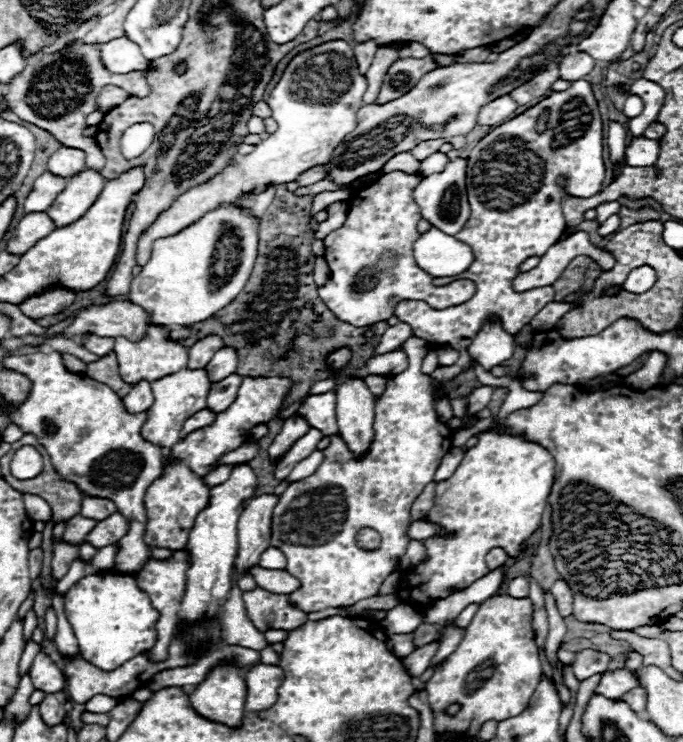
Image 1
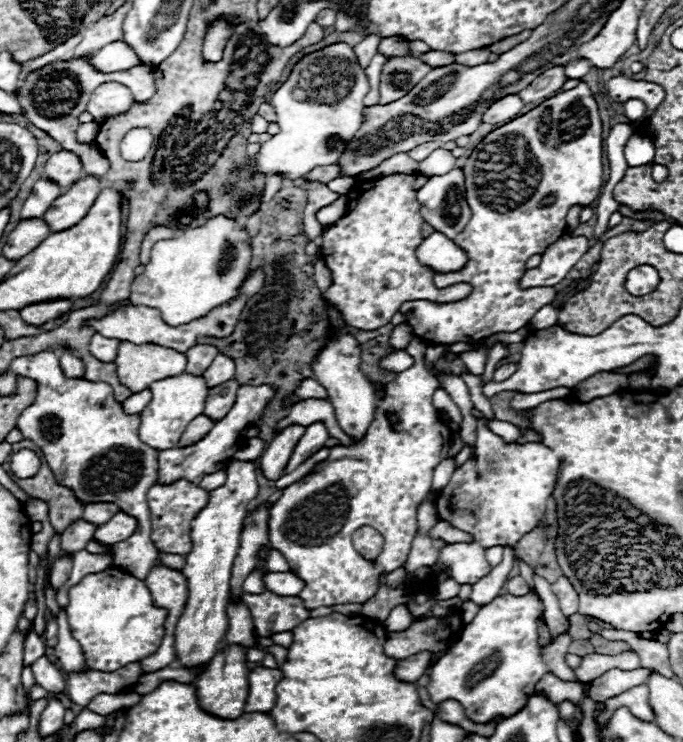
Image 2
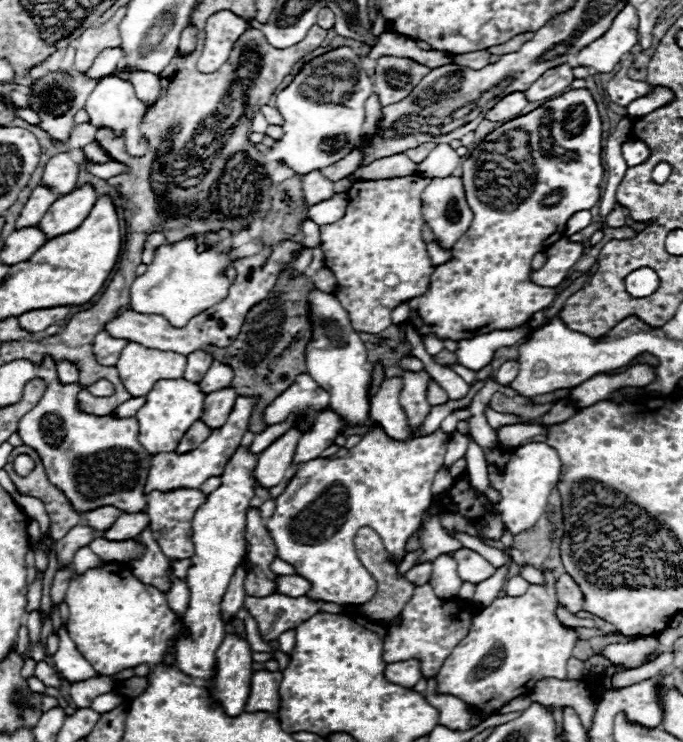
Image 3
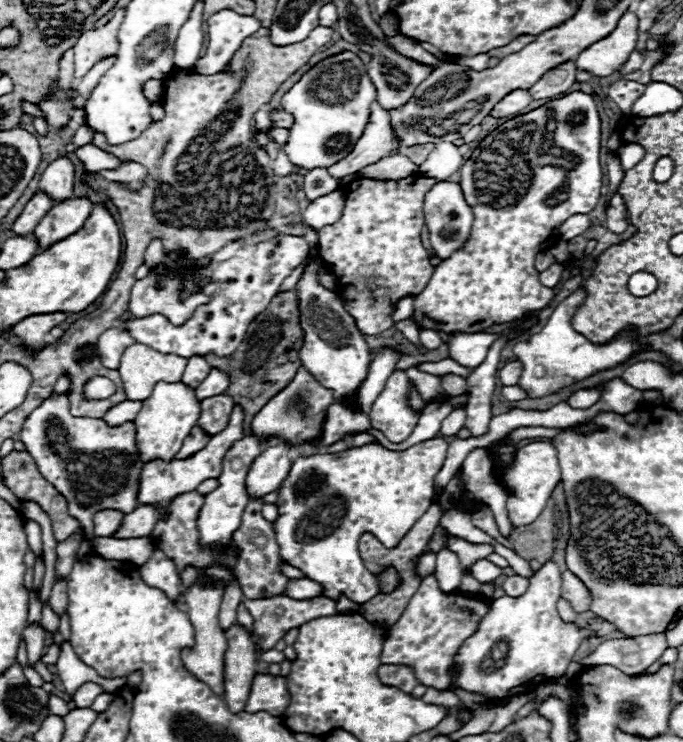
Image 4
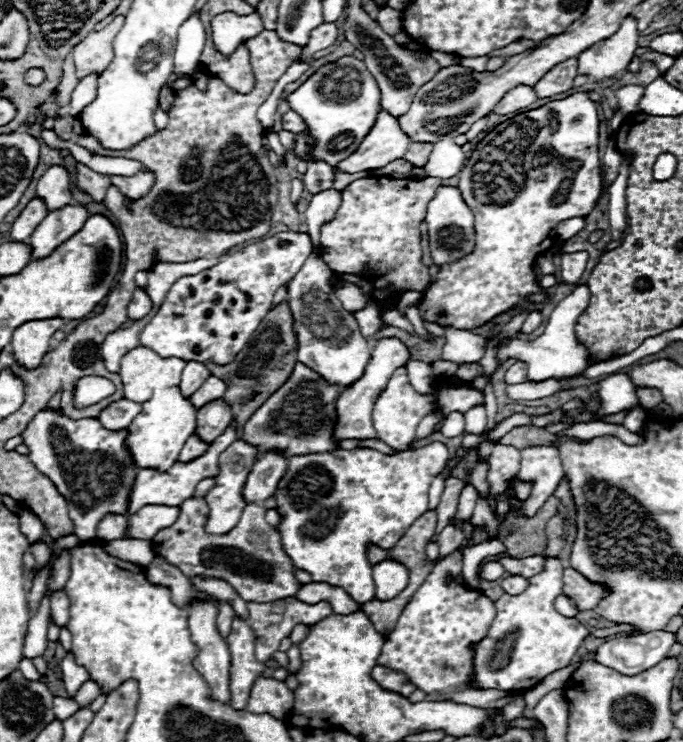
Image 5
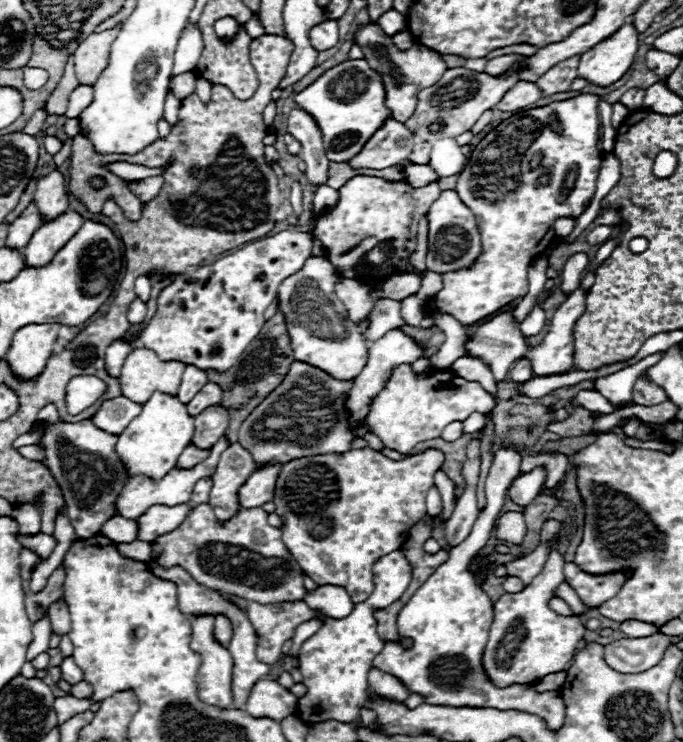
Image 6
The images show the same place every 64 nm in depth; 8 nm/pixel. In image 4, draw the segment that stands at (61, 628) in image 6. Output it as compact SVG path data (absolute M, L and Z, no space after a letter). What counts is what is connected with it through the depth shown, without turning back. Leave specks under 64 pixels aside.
M58 580L58 582L54 584L52 594L50 594L50 606L52 606L52 610L54 610L58 616L62 616L62 614L66 612L66 608L68 608L66 580L64 580L64 582L62 582L62 580Z

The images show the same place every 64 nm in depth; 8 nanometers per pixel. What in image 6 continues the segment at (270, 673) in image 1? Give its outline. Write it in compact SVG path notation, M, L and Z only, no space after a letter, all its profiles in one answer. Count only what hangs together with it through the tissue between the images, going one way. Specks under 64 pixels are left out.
M260 680L254 684L248 702L242 710L246 710L254 718L274 718L282 720L296 712L298 708L298 698L284 690L278 682L274 680Z

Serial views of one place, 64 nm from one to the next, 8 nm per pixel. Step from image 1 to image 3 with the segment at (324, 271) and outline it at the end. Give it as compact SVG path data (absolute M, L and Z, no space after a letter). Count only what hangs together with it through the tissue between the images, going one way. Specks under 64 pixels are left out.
M320 268L312 276L312 280L314 280L316 288L322 290L322 292L334 292L334 288L336 288L336 278L334 278L334 274L328 268Z

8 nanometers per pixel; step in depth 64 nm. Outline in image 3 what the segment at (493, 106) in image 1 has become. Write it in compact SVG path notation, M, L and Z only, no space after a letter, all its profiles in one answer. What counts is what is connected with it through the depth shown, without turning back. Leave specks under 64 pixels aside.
M512 92L510 96L504 96L504 98L486 114L486 118L492 120L492 122L516 118L526 104L528 104L528 100L526 100L524 92Z

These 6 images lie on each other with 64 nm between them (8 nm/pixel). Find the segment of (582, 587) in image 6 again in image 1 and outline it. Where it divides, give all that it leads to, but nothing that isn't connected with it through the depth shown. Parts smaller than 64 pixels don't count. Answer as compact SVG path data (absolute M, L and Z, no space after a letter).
M556 580L550 590L552 590L554 598L556 598L556 604L558 604L560 614L562 614L562 616L570 616L572 610L574 610L574 602L572 602L572 592L570 592L570 588L568 588L562 580Z

